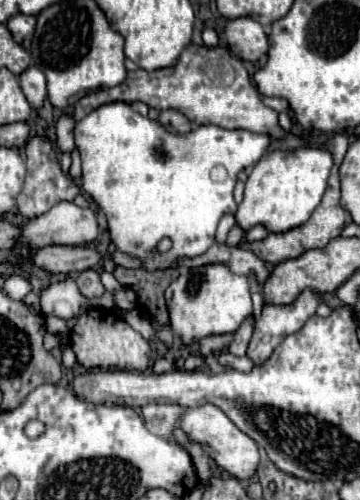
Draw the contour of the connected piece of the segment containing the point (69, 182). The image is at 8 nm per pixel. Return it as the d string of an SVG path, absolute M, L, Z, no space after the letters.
M34 135L24 147L26 151L26 181L24 187L16 199L18 211L24 215L24 219L36 219L38 215L44 215L50 207L54 207L60 201L72 201L78 193L80 187L74 183L74 179L68 179L62 169L60 169L60 159L58 159L58 149L50 143L48 137Z

